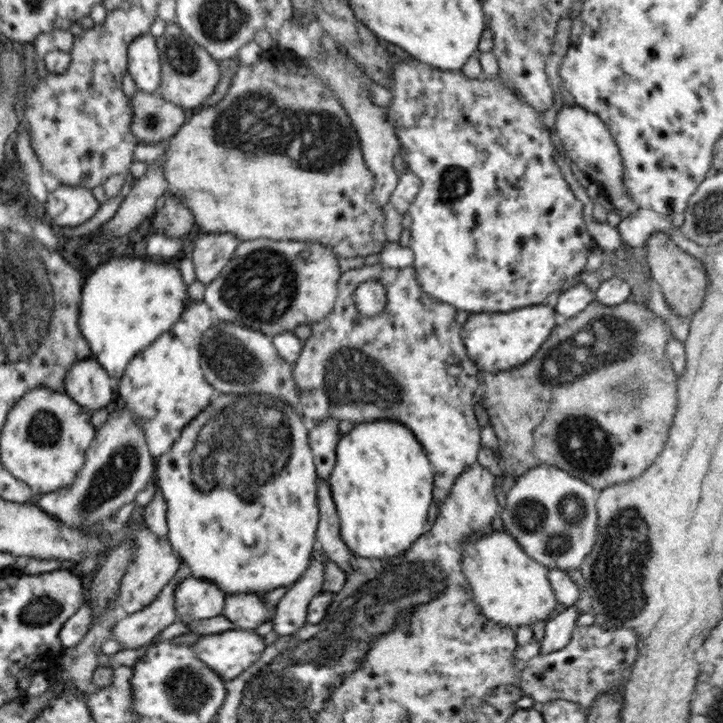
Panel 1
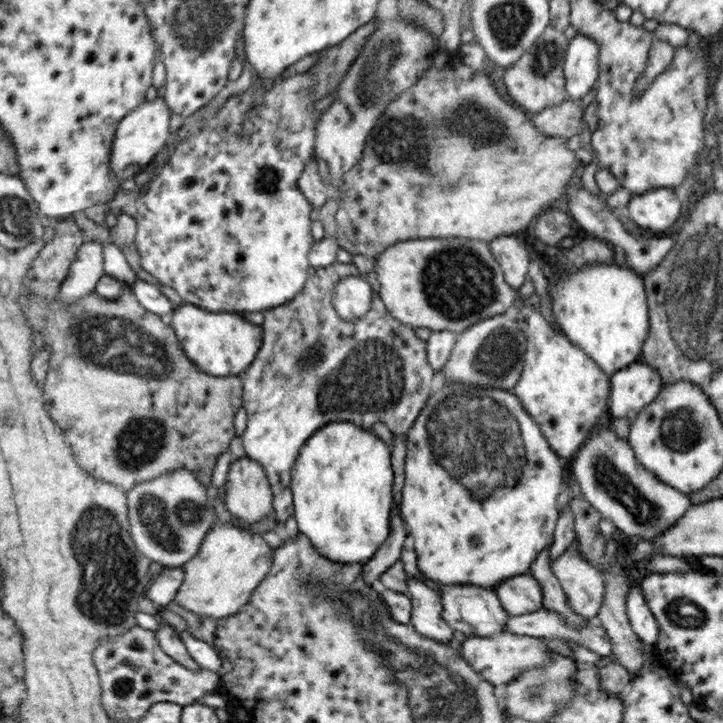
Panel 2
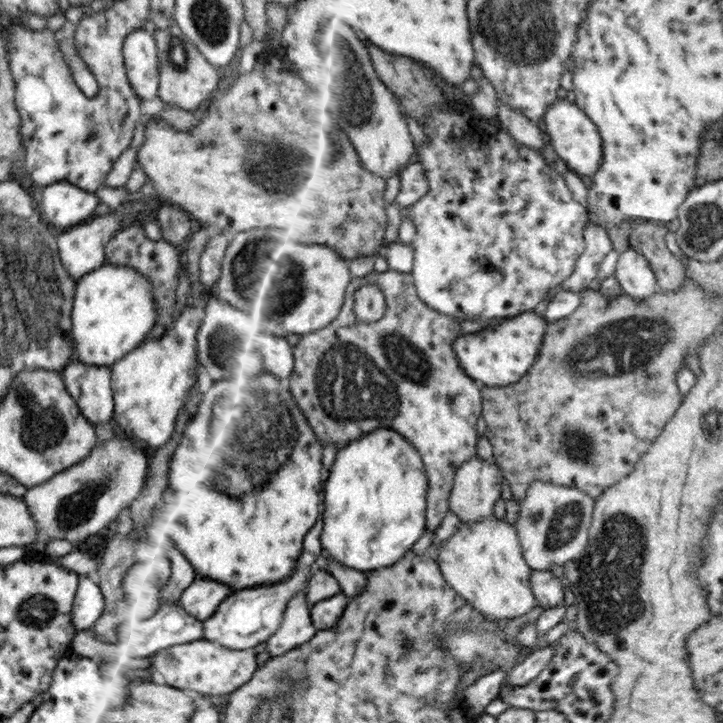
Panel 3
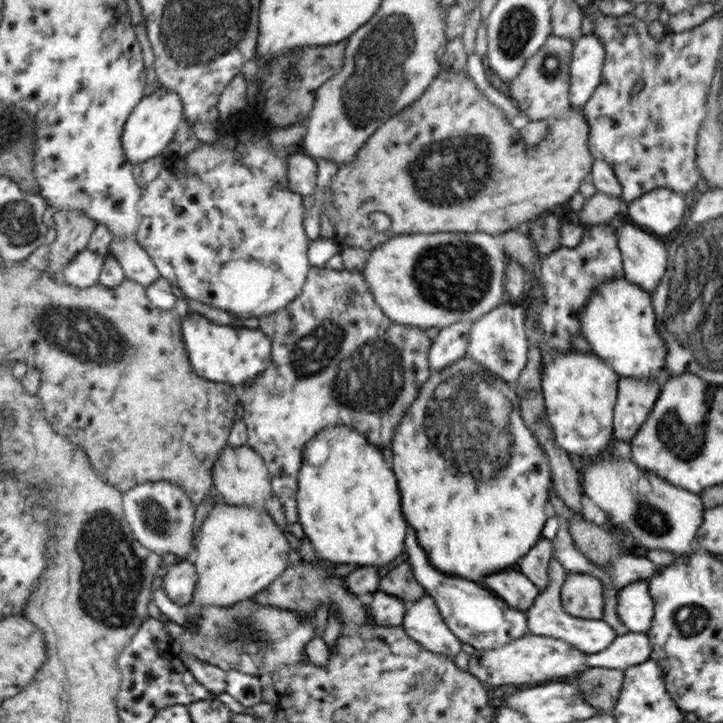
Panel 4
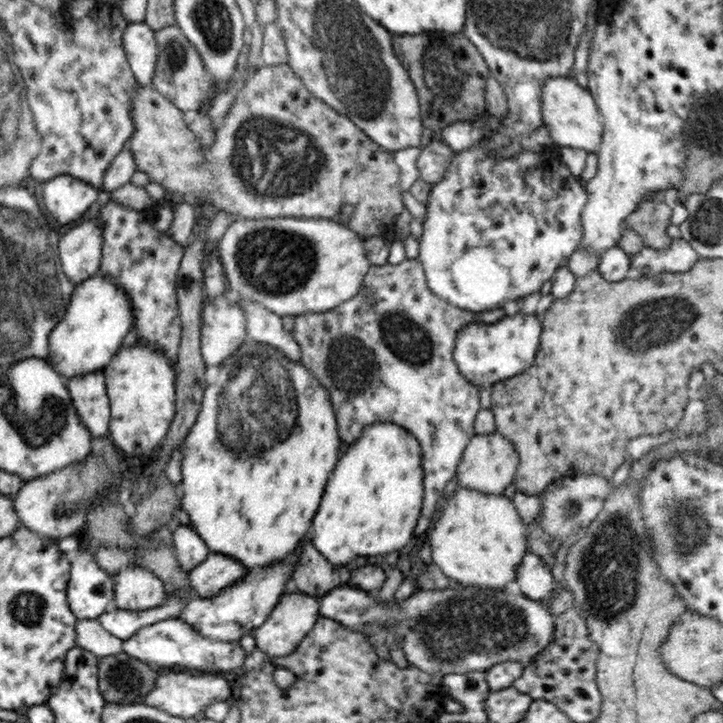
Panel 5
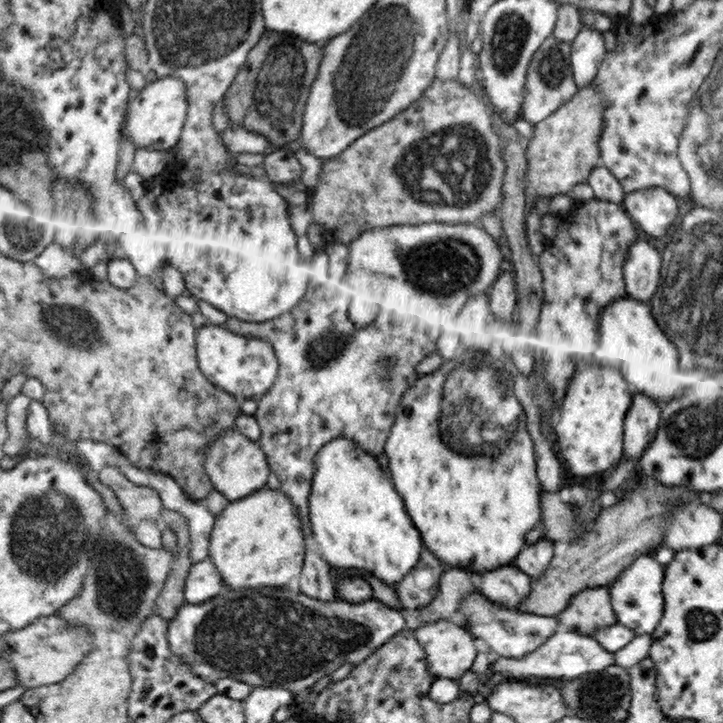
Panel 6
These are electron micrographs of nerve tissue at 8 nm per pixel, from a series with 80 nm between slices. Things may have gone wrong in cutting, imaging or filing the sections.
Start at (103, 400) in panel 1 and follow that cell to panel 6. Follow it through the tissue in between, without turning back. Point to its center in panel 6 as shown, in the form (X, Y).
(640, 422)

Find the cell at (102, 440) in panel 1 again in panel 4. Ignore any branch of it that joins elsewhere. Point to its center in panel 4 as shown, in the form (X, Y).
(659, 516)

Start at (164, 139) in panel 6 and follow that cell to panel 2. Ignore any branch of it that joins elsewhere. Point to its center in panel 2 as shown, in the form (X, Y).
(142, 139)

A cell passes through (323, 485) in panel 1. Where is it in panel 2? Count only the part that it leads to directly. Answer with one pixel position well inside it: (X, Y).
(388, 554)

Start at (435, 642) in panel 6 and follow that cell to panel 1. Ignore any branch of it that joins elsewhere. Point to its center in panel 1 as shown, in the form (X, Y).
(291, 613)

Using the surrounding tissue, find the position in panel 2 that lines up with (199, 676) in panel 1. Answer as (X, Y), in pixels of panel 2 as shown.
(523, 676)

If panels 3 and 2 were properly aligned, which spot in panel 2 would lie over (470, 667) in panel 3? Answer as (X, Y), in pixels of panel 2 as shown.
(250, 661)

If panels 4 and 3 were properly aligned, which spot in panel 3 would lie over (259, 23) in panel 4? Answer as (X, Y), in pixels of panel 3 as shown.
(461, 29)

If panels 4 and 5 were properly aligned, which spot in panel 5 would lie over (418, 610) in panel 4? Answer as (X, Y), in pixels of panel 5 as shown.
(303, 600)

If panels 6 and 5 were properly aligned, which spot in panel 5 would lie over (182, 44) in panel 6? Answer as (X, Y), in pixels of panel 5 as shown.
(541, 38)

